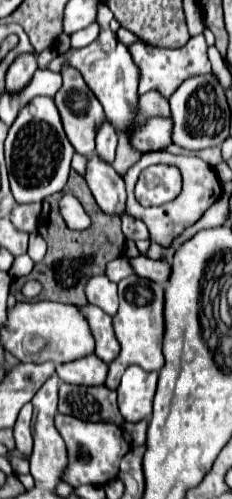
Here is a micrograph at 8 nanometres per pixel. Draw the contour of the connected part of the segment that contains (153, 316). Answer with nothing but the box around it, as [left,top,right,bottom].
[106,275,164,389]

